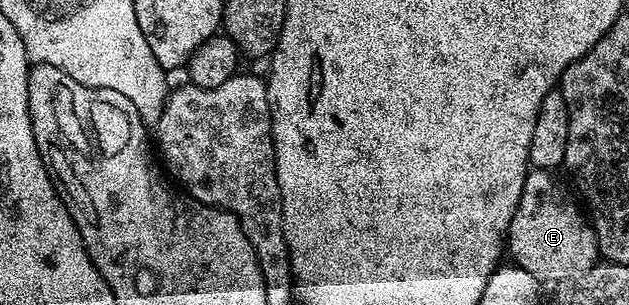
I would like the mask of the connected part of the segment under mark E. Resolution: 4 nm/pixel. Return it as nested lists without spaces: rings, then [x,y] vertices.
[[[547,170],[528,171],[521,190],[521,202],[511,219],[505,241],[506,251],[518,267],[533,274],[539,281],[558,282],[583,276],[600,259],[595,230],[580,205],[563,193],[563,188]]]

